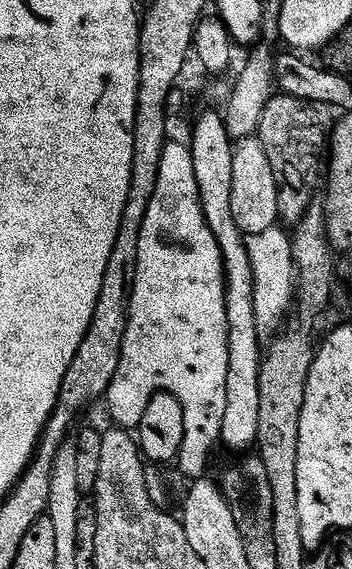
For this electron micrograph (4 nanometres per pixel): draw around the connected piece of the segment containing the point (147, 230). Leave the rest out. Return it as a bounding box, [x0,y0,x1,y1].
[104,139,227,482]

